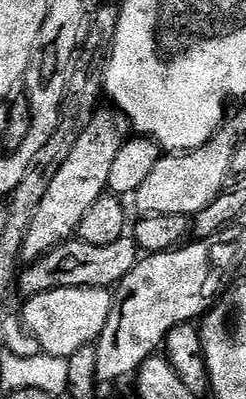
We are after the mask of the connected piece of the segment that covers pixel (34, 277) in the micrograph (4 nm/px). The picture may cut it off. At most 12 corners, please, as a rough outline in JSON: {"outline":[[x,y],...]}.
{"outline":[[133,238],[56,245],[21,268],[23,296],[113,288],[138,263]]}

